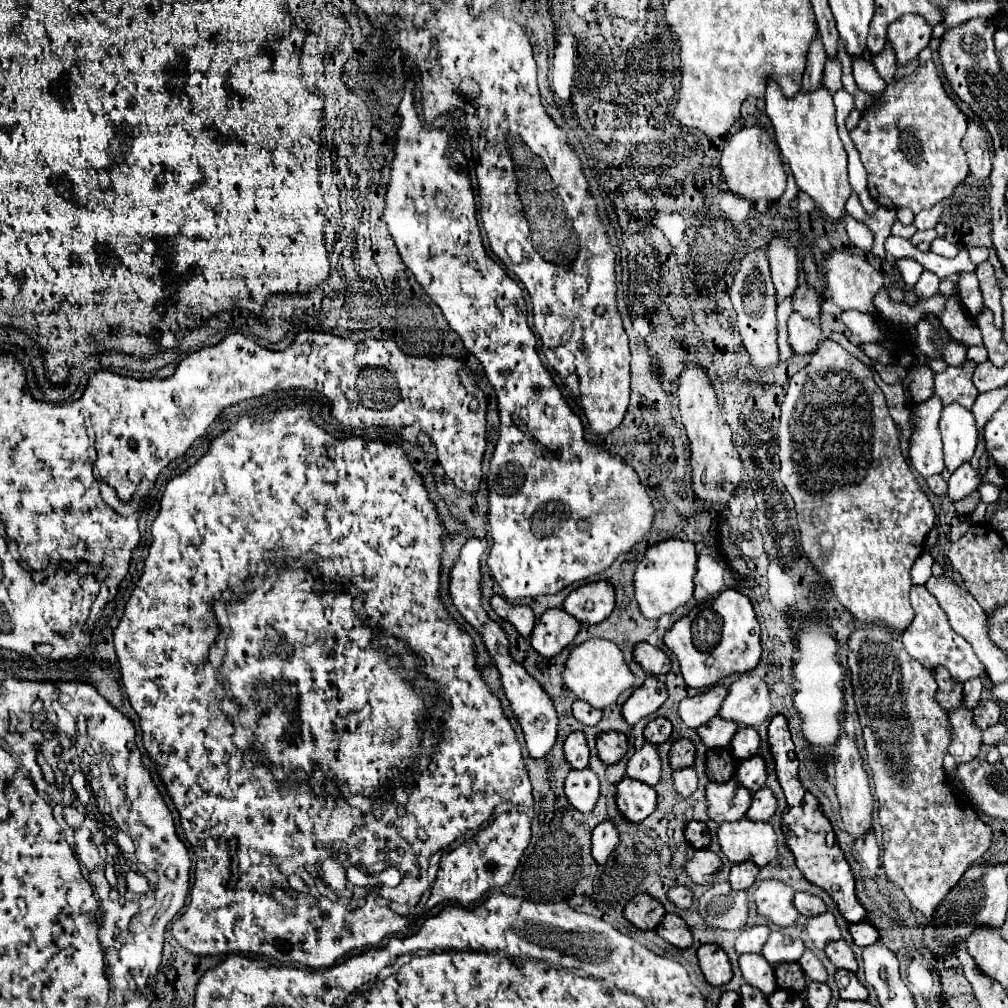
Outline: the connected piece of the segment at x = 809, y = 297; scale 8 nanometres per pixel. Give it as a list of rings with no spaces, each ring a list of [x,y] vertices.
[[[807,284],[797,286],[797,290],[793,292],[793,312],[801,314],[813,322],[819,322],[819,314],[821,314],[819,294],[813,288],[809,288]]]

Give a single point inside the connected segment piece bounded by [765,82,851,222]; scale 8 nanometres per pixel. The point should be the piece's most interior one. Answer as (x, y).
(805, 128)

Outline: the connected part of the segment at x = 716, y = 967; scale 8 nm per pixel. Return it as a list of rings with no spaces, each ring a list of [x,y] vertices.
[[[703,944],[697,950],[697,958],[699,958],[699,966],[701,966],[703,976],[711,986],[723,986],[731,980],[731,976],[733,976],[731,964],[719,946]]]

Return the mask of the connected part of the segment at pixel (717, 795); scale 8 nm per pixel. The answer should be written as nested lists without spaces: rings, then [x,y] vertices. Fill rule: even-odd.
[[[733,778],[723,784],[709,782],[705,786],[705,804],[713,822],[735,822],[745,818],[745,812],[751,804],[751,792],[739,786]]]

